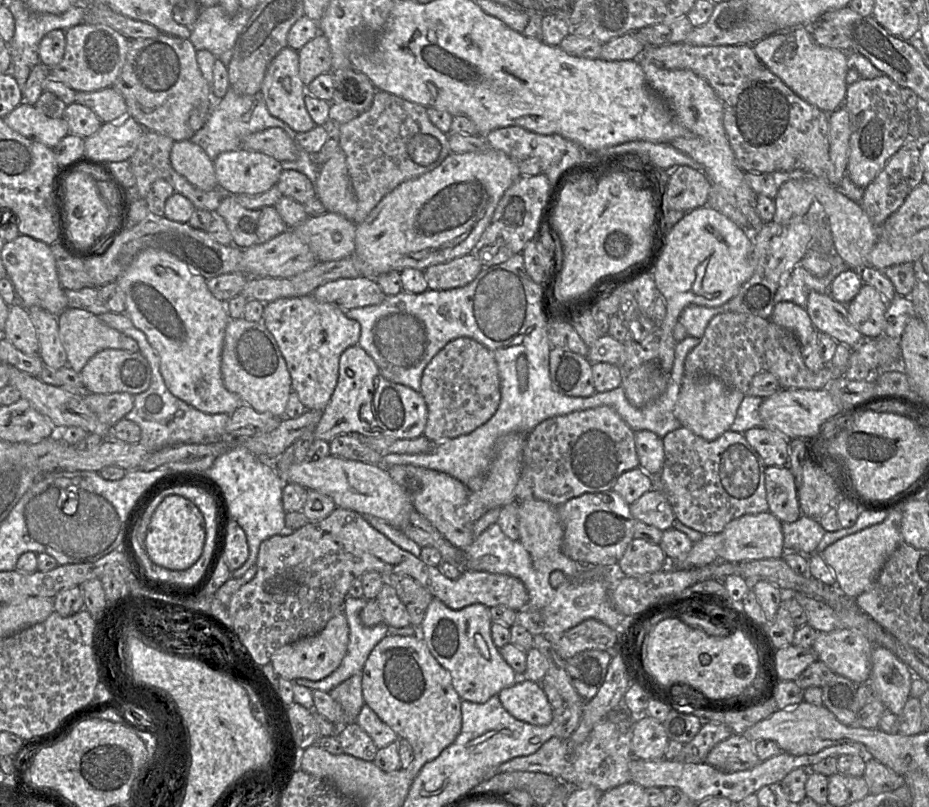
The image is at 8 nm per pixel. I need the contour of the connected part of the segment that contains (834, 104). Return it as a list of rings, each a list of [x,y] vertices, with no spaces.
[[[809,26],[780,30],[753,45],[758,59],[795,94],[826,113],[841,107],[846,98],[848,54],[818,45]]]

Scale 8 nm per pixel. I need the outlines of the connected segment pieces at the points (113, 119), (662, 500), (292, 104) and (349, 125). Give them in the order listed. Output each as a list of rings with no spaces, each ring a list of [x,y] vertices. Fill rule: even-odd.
[[[113,87],[92,92],[77,91],[75,102],[89,107],[103,123],[117,123],[129,117],[124,97]]]
[[[653,488],[630,505],[636,520],[655,526],[661,531],[672,527],[676,519],[672,506],[661,488]]]
[[[286,46],[270,62],[260,91],[269,113],[288,124],[297,133],[307,132],[316,126],[305,105],[306,89],[299,77],[298,51]]]
[[[378,90],[366,111],[340,126],[340,149],[346,156],[348,174],[357,200],[353,219],[355,224],[364,221],[382,198],[400,183],[433,170],[451,153],[448,133],[442,132],[430,121],[426,107]]]

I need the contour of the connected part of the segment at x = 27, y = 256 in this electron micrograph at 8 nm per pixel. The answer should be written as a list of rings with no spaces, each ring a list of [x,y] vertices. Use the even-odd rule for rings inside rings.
[[[20,234],[14,240],[2,243],[1,259],[17,295],[17,302],[23,307],[28,309],[38,306],[56,317],[68,308],[65,290],[59,282],[55,258],[49,245]]]

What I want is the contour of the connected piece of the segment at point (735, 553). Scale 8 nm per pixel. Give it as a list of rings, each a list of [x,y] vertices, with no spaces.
[[[771,512],[745,514],[729,522],[722,531],[724,547],[721,560],[740,563],[743,561],[778,559],[785,556],[782,522]]]

